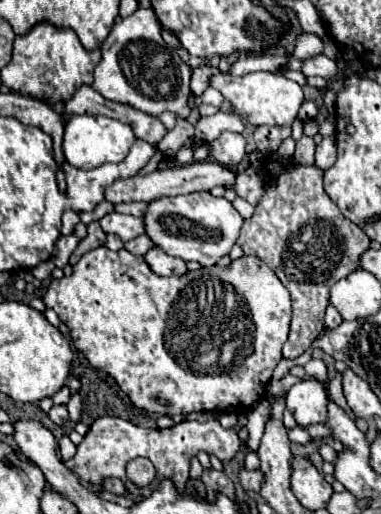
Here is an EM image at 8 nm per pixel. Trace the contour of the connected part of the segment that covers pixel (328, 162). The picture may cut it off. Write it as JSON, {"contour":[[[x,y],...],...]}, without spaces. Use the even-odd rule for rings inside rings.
{"contour":[[[325,137],[325,139],[317,145],[315,165],[325,171],[325,169],[329,169],[329,167],[333,165],[335,157],[337,157],[337,151],[335,151],[335,137]]]}

